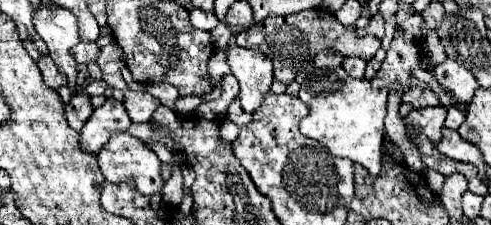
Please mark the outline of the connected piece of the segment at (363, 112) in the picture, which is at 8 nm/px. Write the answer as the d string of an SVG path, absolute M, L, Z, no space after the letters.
M314 68L302 82L298 98L310 108L310 114L300 122L300 132L306 138L312 138L324 144L332 154L352 158L362 164L372 176L382 168L382 140L384 140L384 116L386 116L386 96L388 90L374 90L370 80L356 80L344 68Z

